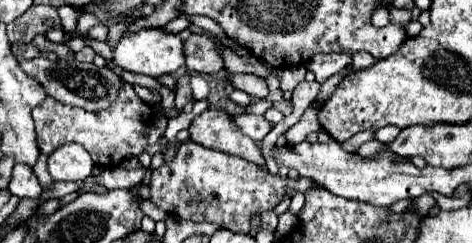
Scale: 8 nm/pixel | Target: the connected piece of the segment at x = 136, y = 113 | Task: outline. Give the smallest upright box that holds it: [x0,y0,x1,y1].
[31,84,165,168]

